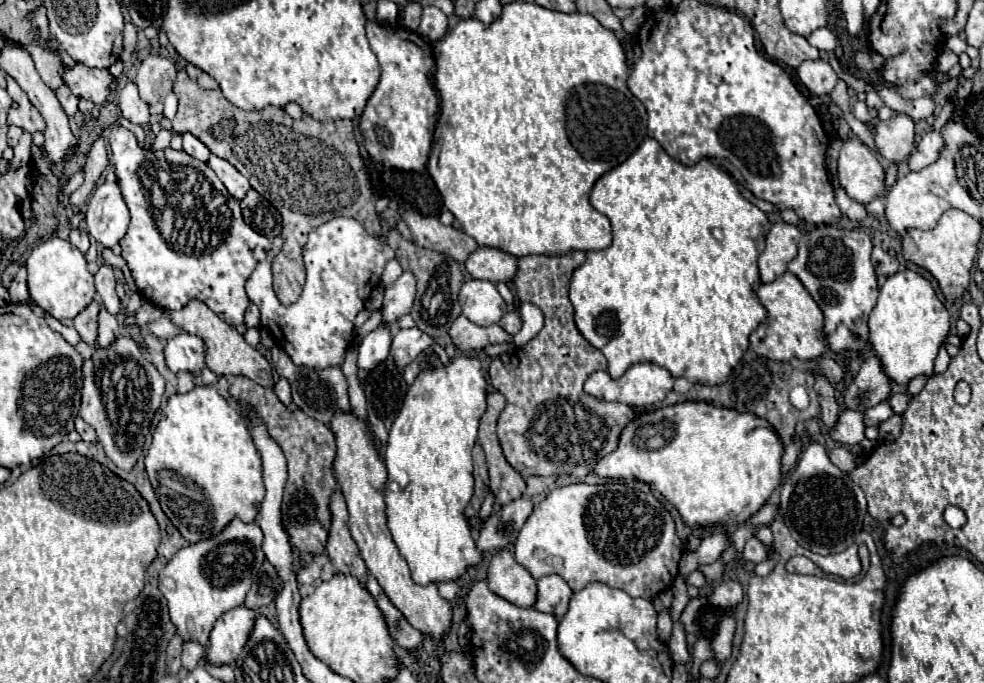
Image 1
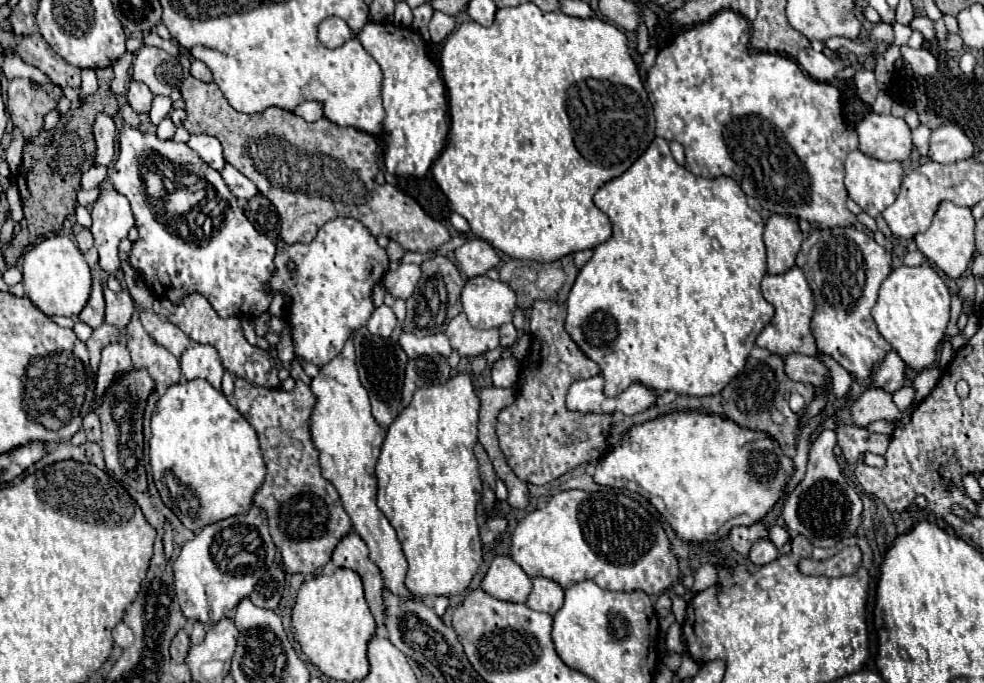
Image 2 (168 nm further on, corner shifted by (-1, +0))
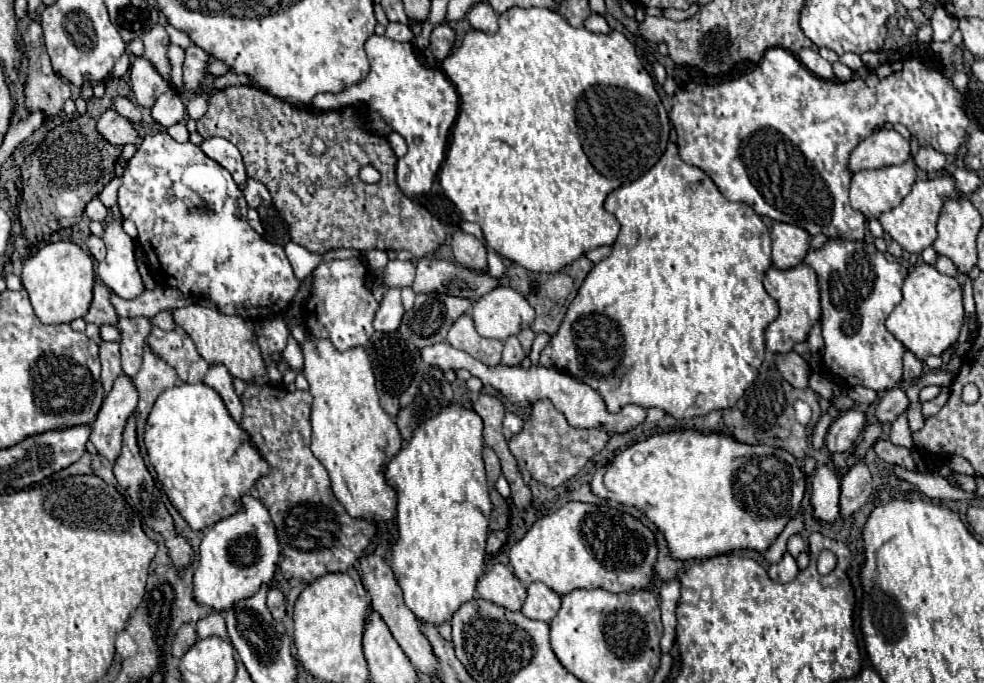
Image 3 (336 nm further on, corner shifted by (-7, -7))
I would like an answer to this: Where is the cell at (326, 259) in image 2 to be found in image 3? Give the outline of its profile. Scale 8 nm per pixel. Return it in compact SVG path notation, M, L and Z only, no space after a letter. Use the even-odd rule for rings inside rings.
M361 258L321 262L313 270L313 288L307 300L305 324L317 338L329 338L337 350L363 346L373 336L373 318L379 308L367 284L367 268Z

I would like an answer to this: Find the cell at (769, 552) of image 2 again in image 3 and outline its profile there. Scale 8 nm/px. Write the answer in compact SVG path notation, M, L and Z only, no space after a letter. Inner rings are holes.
M789 552L783 556L783 560L779 564L771 564L771 568L769 568L769 578L773 582L779 582L779 584L791 582L797 574L799 574L797 562L795 562L795 558Z

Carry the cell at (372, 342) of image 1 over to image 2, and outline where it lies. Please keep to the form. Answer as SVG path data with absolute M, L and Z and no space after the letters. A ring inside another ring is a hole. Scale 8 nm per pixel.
M387 305L377 307L373 311L373 315L371 315L371 319L367 321L369 333L377 335L377 337L391 337L395 327L397 327L397 317L395 317L395 313Z

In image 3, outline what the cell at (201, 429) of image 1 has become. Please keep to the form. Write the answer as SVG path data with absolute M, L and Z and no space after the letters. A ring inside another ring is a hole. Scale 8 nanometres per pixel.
M179 382L167 392L161 392L147 418L143 442L147 446L149 462L153 464L167 498L193 530L209 528L215 522L239 512L241 496L249 494L257 478L269 472L269 464L263 460L259 450L253 448L247 432L243 432L241 426L229 416L221 396L205 384Z

